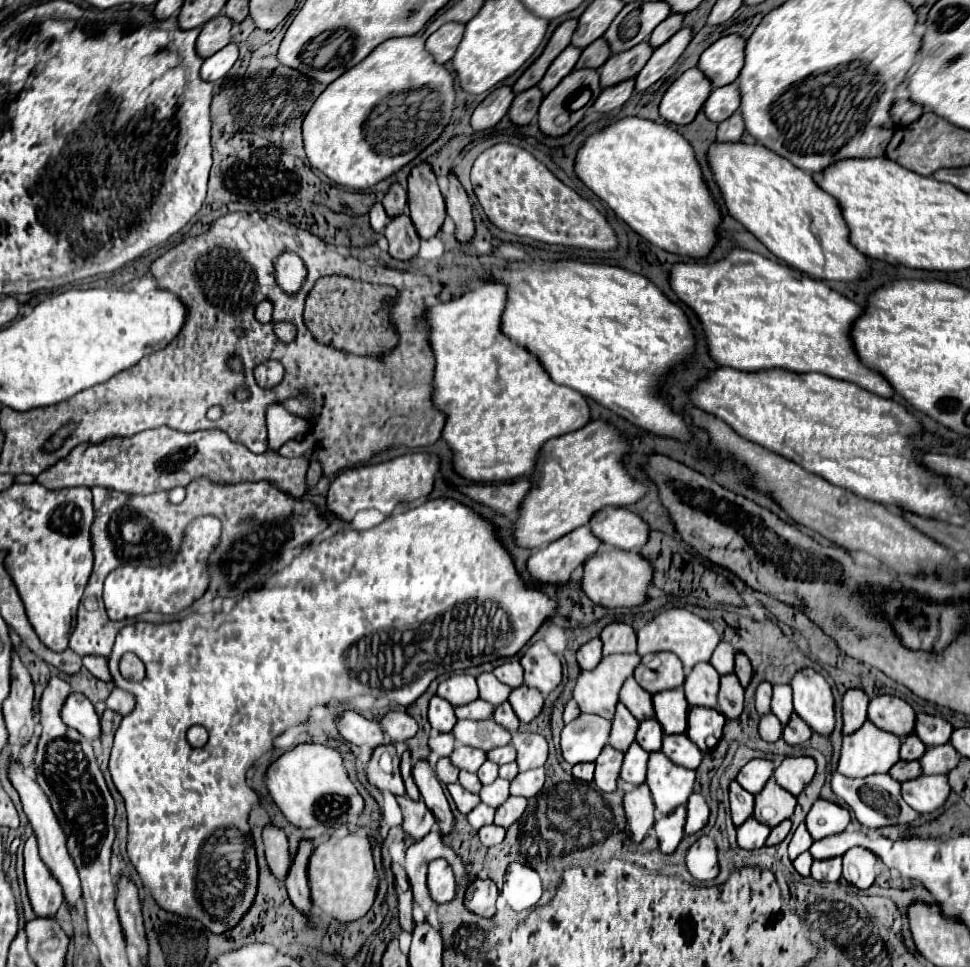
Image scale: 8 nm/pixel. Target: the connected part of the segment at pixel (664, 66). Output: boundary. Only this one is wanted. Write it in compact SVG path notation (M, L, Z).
M681 29L665 45L655 49L651 59L647 61L647 65L635 77L635 93L645 91L657 79L661 79L665 75L665 71L683 55L689 41L691 41L691 29Z

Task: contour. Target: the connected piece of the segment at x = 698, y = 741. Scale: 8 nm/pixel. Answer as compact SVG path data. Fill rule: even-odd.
M691 709L689 711L689 727L687 737L703 751L705 739L709 735L721 739L725 727L725 717L715 709Z

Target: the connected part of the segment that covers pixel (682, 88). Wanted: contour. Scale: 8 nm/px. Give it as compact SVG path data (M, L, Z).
M697 69L685 71L663 95L659 113L667 123L689 125L711 93L711 81Z

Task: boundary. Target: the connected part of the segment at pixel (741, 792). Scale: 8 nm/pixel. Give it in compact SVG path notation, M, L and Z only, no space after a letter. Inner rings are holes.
M737 781L731 783L731 817L735 825L741 825L743 821L747 821L747 817L753 815L753 807L755 807L755 797L751 793L747 793Z

